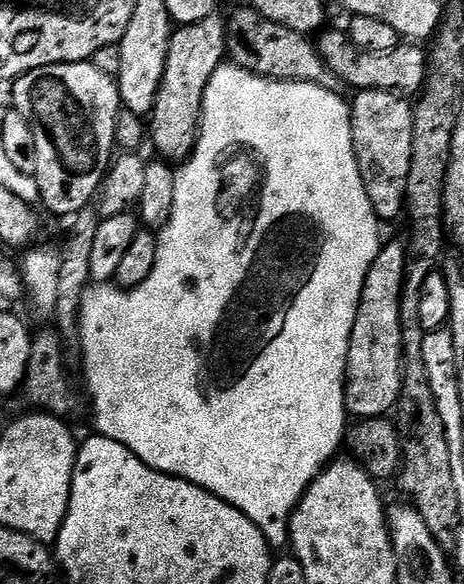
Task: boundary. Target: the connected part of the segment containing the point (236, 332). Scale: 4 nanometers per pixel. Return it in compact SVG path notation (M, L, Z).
M224 63L213 71L213 79L209 79L209 87L205 87L205 99L203 100L203 116L199 119L199 135L195 139L195 150L190 157L178 166L175 175L175 190L173 191L173 211L163 228L157 233L157 259L153 263L153 271L145 283L141 283L132 289L120 288L115 283L95 283L86 288L80 300L79 309L79 335L78 347L83 348L83 373L87 376L87 393L91 396L91 409L95 412L94 432L101 437L113 439L113 443L121 443L137 455L137 459L144 461L150 469L156 469L162 473L168 473L174 477L185 479L237 507L248 517L250 521L265 535L267 544L272 547L286 546L289 541L289 526L291 524L291 512L303 498L303 492L315 481L315 476L326 469L332 461L336 460L335 453L345 441L345 434L349 429L349 414L345 403L343 387L347 379L347 352L349 351L349 339L353 331L353 323L357 315L357 307L361 299L361 291L365 283L365 275L373 263L377 252L375 236L381 228L373 207L369 203L369 195L365 195L365 183L361 183L361 171L357 167L357 159L353 151L353 135L351 134L351 110L348 102L338 93L331 93L325 87L314 85L308 81L272 81L269 77L259 77L256 73L245 71L241 67L230 63Z

